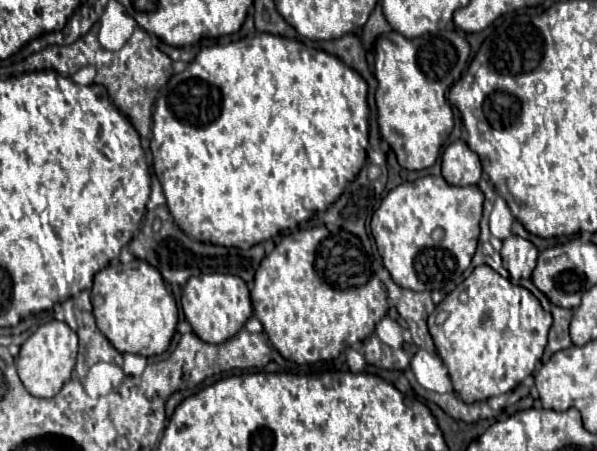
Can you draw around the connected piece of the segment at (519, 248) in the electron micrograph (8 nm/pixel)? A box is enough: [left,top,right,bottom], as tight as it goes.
[500,234,538,282]

